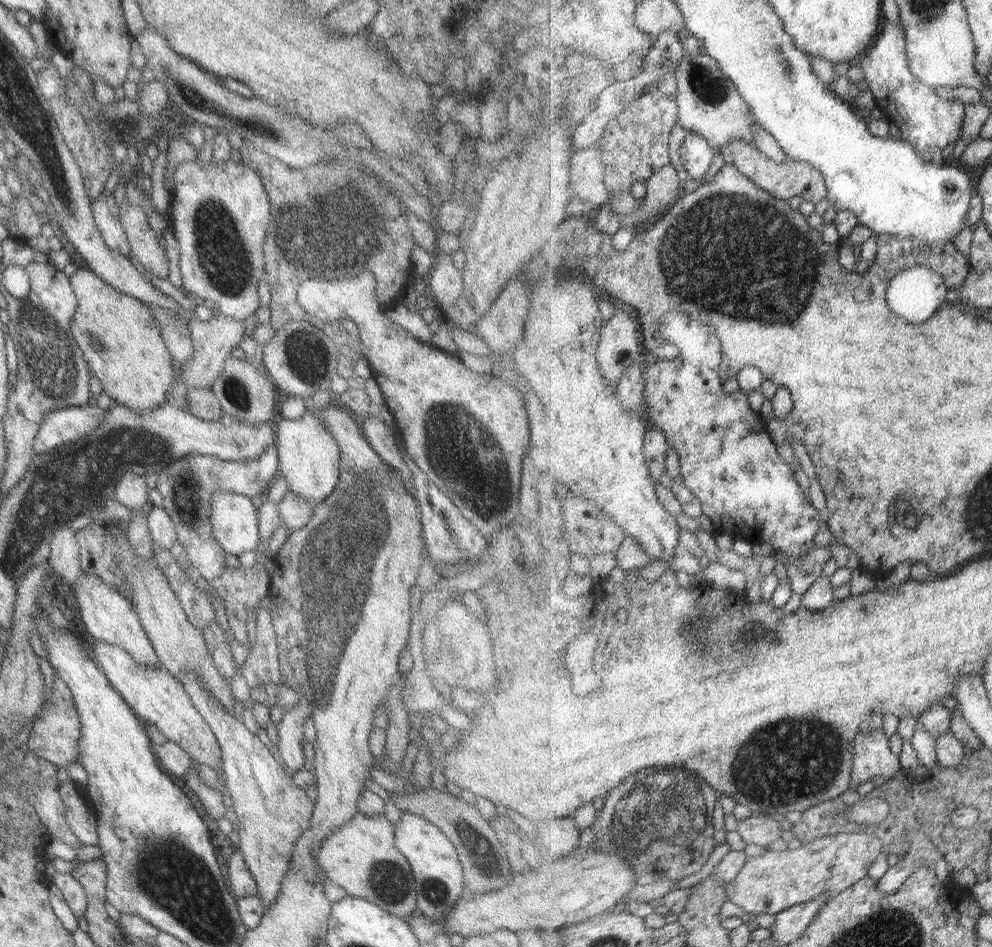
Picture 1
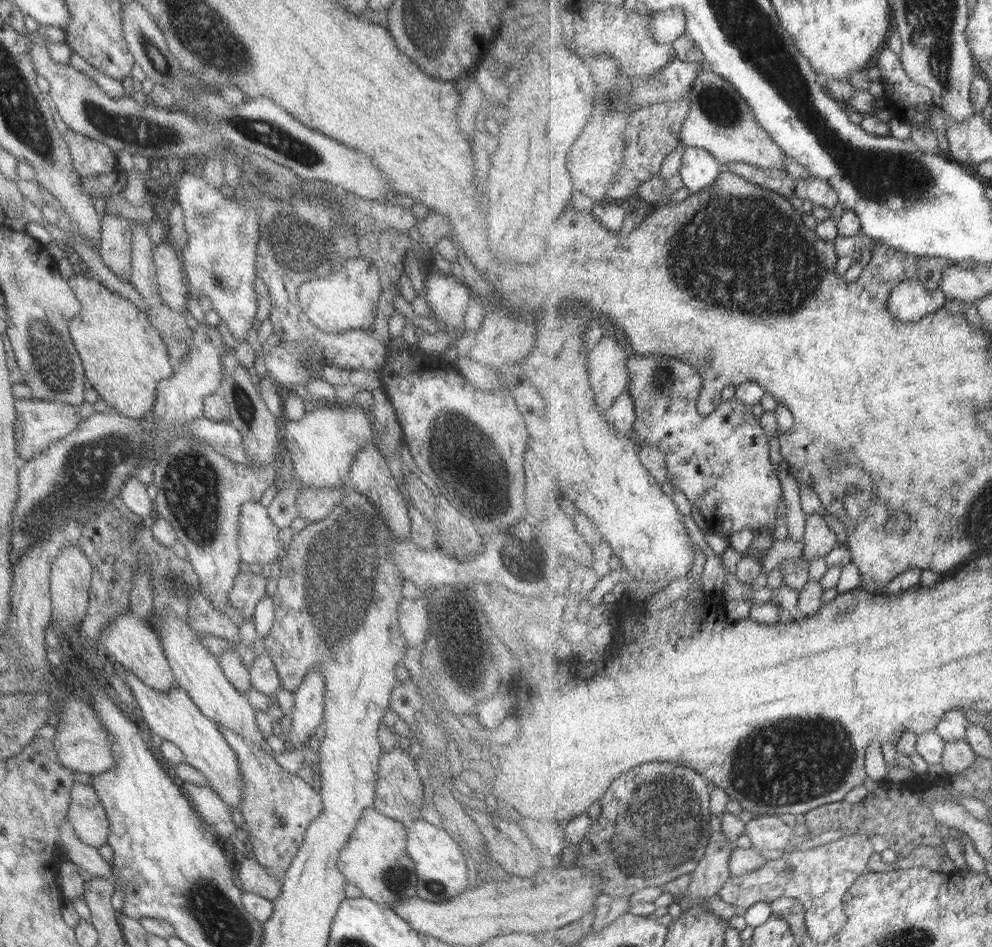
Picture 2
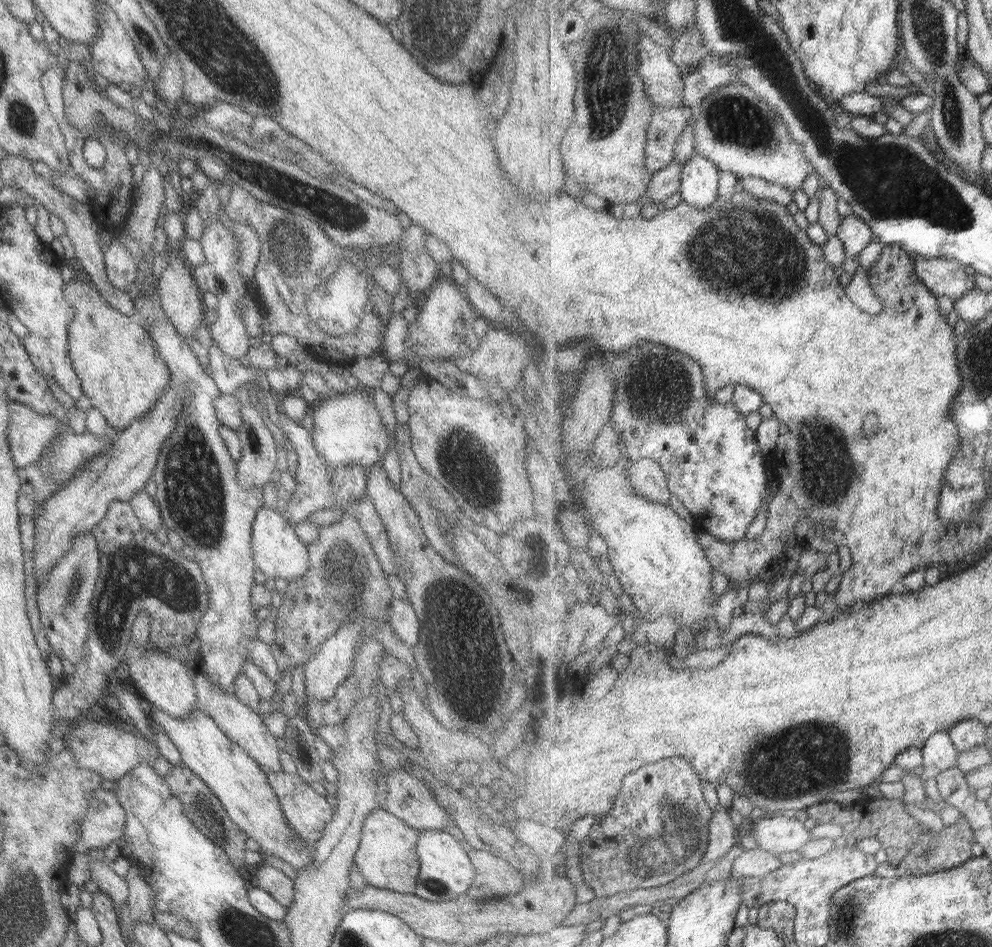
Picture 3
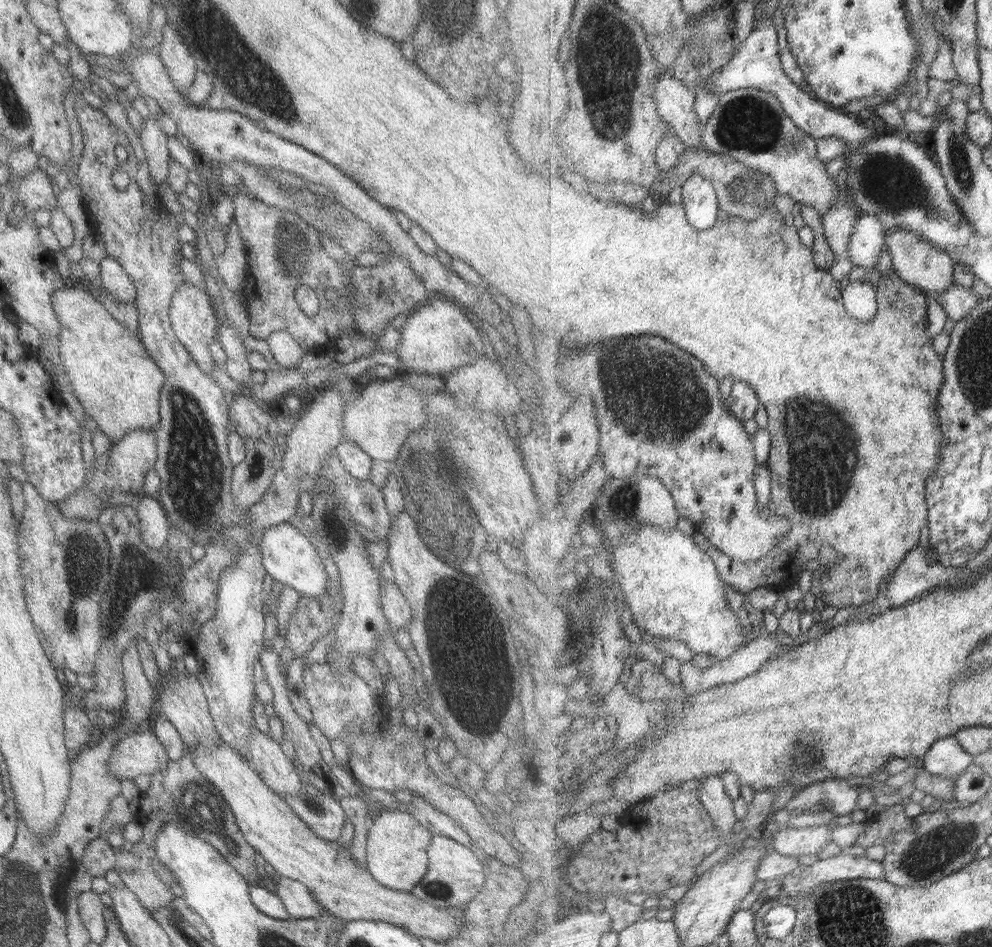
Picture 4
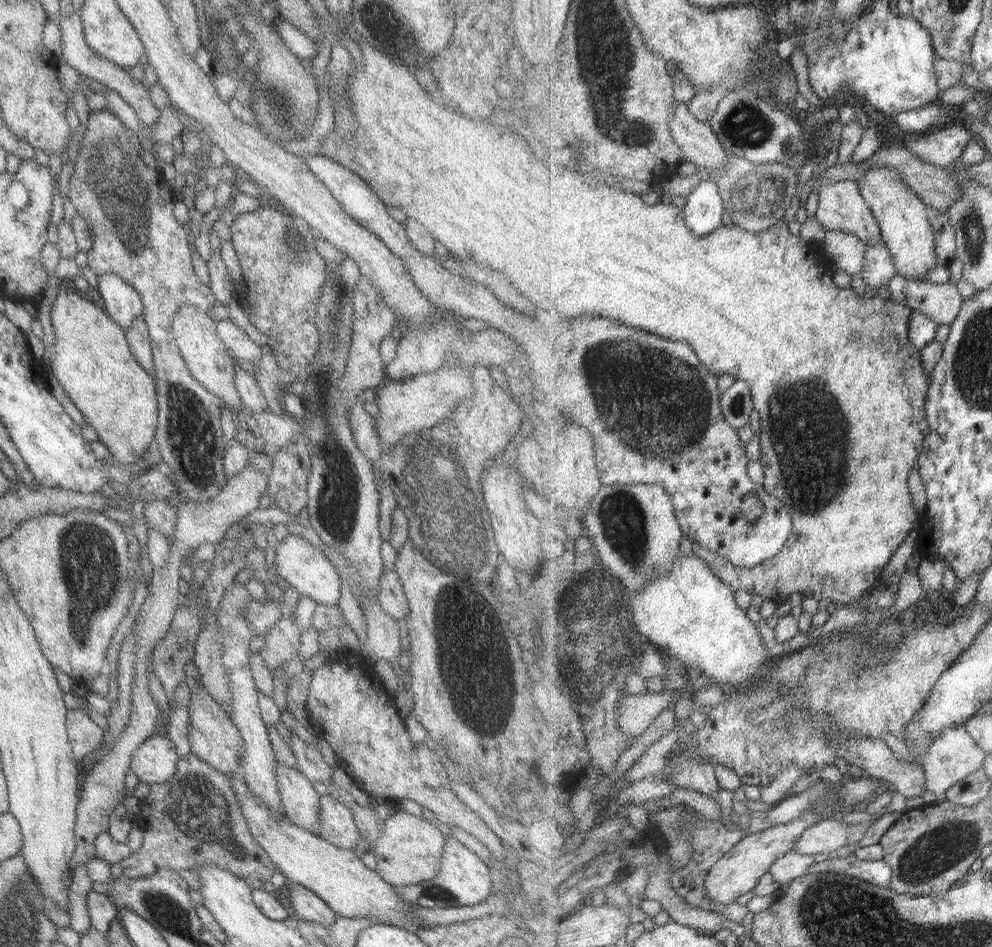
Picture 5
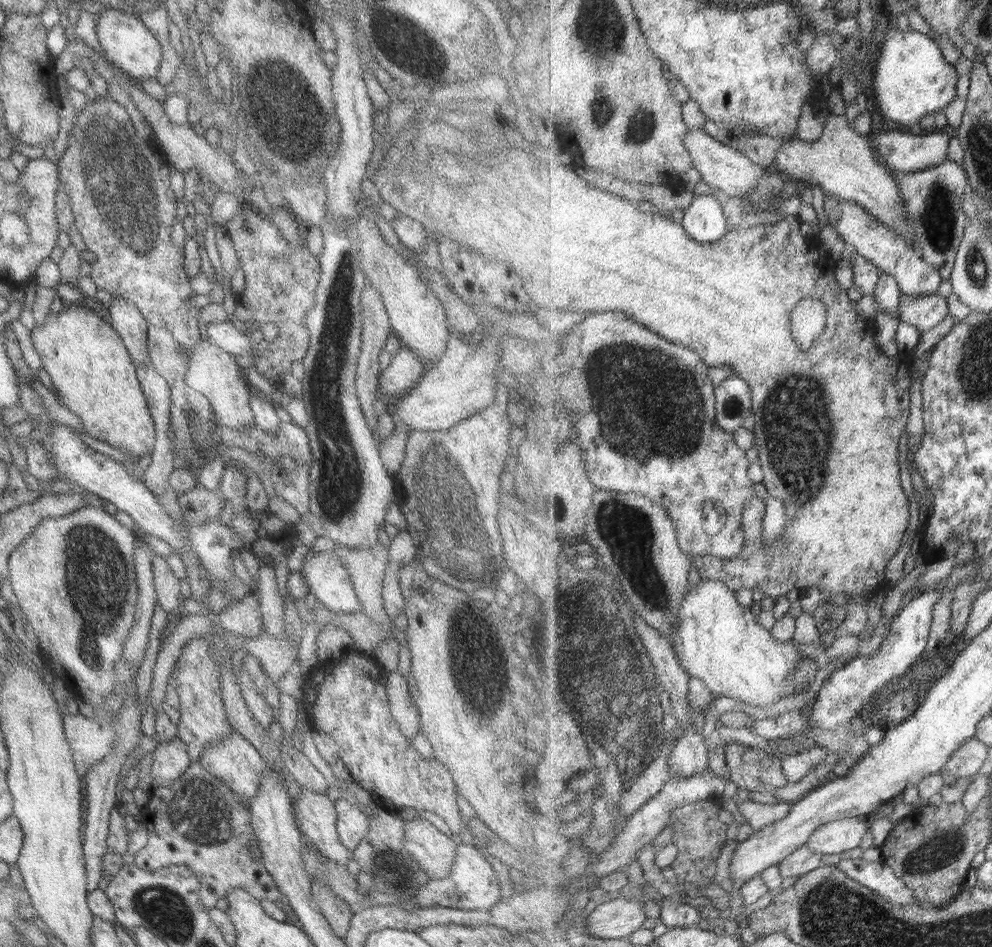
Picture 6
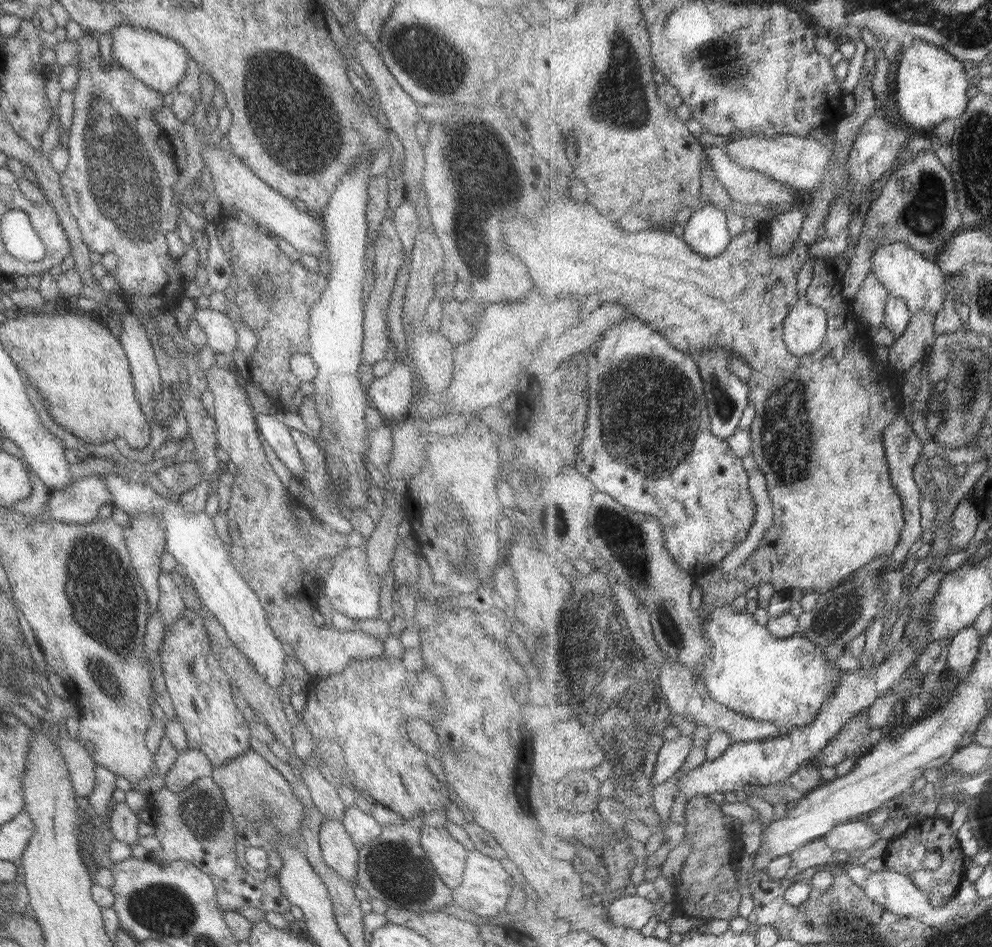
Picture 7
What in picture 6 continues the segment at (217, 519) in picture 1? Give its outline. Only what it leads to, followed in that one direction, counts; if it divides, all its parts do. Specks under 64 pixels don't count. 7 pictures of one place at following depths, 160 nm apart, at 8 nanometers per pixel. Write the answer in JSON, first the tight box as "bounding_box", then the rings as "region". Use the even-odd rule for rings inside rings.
{"bounding_box":[299,550,361,615],"region":[[[333,550],[315,552],[314,557],[308,553],[305,557],[307,561],[299,573],[316,602],[335,615],[361,611],[347,571]]]}

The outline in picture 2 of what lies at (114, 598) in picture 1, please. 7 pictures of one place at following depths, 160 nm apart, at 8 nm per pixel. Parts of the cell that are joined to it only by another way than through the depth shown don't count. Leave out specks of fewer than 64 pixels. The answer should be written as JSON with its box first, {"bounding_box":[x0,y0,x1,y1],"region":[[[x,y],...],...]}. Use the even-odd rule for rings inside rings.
{"bounding_box":[97,611,174,692],"region":[[[125,611],[123,615],[117,615],[99,635],[97,641],[99,652],[115,658],[115,665],[125,673],[133,675],[139,679],[141,683],[155,692],[168,692],[172,689],[174,683],[173,674],[169,670],[169,666],[165,660],[165,653],[157,635],[149,623],[141,622],[133,617],[129,611]]]}

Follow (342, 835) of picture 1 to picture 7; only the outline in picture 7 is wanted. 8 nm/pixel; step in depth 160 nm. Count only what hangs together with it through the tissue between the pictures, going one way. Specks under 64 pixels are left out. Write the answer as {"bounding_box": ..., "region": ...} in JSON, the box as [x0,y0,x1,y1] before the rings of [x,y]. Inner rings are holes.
{"bounding_box":[419,825,466,890],"region":[[[431,825],[420,829],[419,844],[441,882],[449,890],[457,889],[466,861],[463,846],[444,827]]]}

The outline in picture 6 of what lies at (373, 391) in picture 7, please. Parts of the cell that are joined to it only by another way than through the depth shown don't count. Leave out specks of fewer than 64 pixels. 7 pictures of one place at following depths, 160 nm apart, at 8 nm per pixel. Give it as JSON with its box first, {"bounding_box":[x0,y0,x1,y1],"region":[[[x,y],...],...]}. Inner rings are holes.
{"bounding_box":[378,346,423,404],"region":[[[400,346],[390,355],[389,364],[378,374],[378,392],[392,404],[407,390],[411,390],[423,374],[423,365],[408,348]]]}

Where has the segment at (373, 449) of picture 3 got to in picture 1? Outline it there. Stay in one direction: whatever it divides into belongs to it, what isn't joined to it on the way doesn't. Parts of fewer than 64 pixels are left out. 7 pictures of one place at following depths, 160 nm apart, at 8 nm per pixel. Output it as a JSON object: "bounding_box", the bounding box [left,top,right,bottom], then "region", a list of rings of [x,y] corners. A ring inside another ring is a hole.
{"bounding_box":[273,411,339,503],"region":[[[306,411],[298,419],[276,419],[273,424],[274,442],[277,455],[275,478],[284,478],[287,491],[303,500],[318,503],[322,501],[337,484],[339,453],[334,438],[318,419],[317,415]]]}

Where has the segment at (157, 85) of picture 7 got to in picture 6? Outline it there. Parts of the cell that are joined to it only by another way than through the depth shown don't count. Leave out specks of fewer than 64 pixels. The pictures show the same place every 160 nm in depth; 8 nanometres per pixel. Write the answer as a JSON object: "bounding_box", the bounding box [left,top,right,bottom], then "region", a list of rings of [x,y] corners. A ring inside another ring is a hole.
{"bounding_box":[95,8,161,82],"region":[[[106,8],[95,22],[99,46],[109,63],[121,68],[127,76],[137,82],[155,77],[161,60],[161,47],[136,14],[123,12],[121,8]]]}

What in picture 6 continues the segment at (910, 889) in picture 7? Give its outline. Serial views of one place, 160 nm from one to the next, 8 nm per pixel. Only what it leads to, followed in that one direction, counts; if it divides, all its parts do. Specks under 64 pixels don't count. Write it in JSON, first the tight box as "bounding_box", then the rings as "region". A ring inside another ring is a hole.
{"bounding_box":[836,857,916,905],"region":[[[844,857],[836,864],[850,878],[897,905],[916,902],[916,896],[885,862]]]}

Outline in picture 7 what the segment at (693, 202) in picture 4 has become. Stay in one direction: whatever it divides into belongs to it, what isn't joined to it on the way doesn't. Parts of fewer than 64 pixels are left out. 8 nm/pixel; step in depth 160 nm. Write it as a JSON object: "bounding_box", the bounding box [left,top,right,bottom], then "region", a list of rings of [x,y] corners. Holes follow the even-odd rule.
{"bounding_box":[682,203,733,259],"region":[[[710,203],[694,211],[689,222],[684,224],[682,237],[692,246],[693,251],[705,259],[721,256],[733,240],[727,225],[727,214]]]}

